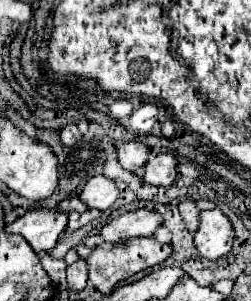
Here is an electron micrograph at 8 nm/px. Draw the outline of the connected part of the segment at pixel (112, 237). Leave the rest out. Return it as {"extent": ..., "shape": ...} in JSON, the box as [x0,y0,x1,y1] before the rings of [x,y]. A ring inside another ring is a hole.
{"extent":[100,209,164,243],"shape":[[[136,209],[104,225],[100,235],[104,237],[104,241],[110,243],[118,243],[128,237],[148,237],[162,225],[162,221],[164,219],[154,209]]]}

